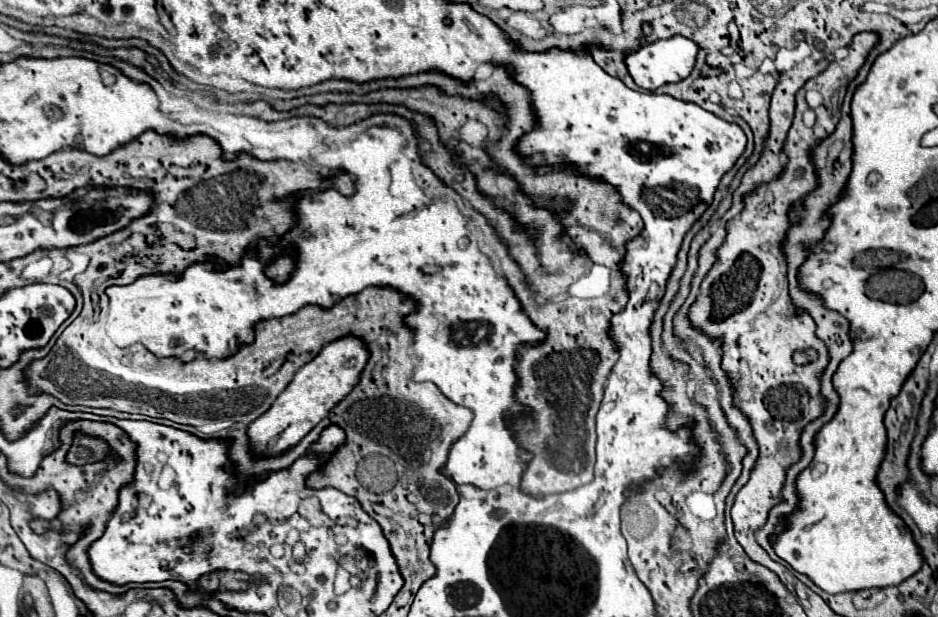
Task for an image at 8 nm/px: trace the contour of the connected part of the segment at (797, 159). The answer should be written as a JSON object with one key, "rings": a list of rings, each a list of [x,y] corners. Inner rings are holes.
{"rings":[[[806,88],[796,96],[794,122],[782,148],[786,156],[782,174],[746,194],[738,218],[726,222],[726,238],[716,250],[716,262],[704,276],[696,302],[688,310],[692,328],[712,340],[722,340],[722,370],[736,388],[734,406],[750,420],[762,456],[766,452],[778,452],[778,476],[784,476],[782,472],[800,458],[800,430],[822,414],[824,400],[818,384],[828,364],[826,346],[814,334],[814,320],[790,308],[786,260],[782,248],[778,248],[782,236],[786,236],[786,228],[790,228],[788,206],[806,196],[806,192],[812,192],[814,184],[818,184],[814,180],[814,166],[810,164],[810,144],[818,144],[818,140],[834,130],[834,118],[818,118],[814,130],[794,130],[804,128],[802,114],[808,108],[804,94]],[[748,320],[758,320],[750,330],[750,338]]]}

